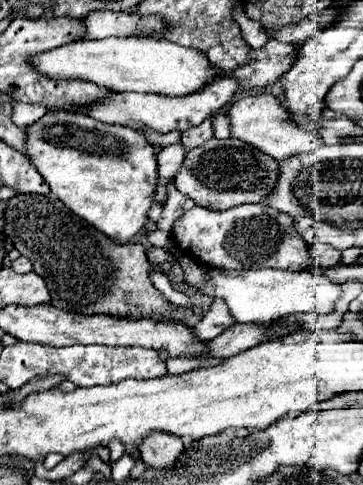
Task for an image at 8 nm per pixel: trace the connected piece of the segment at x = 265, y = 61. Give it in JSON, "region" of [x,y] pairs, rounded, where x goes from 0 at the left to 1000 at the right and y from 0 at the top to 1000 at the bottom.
{"region":[[[744,78],[727,99],[694,103],[689,132],[650,140],[639,157],[667,165],[672,186],[752,175],[802,140],[815,115],[807,107],[815,101],[815,93]]]}

